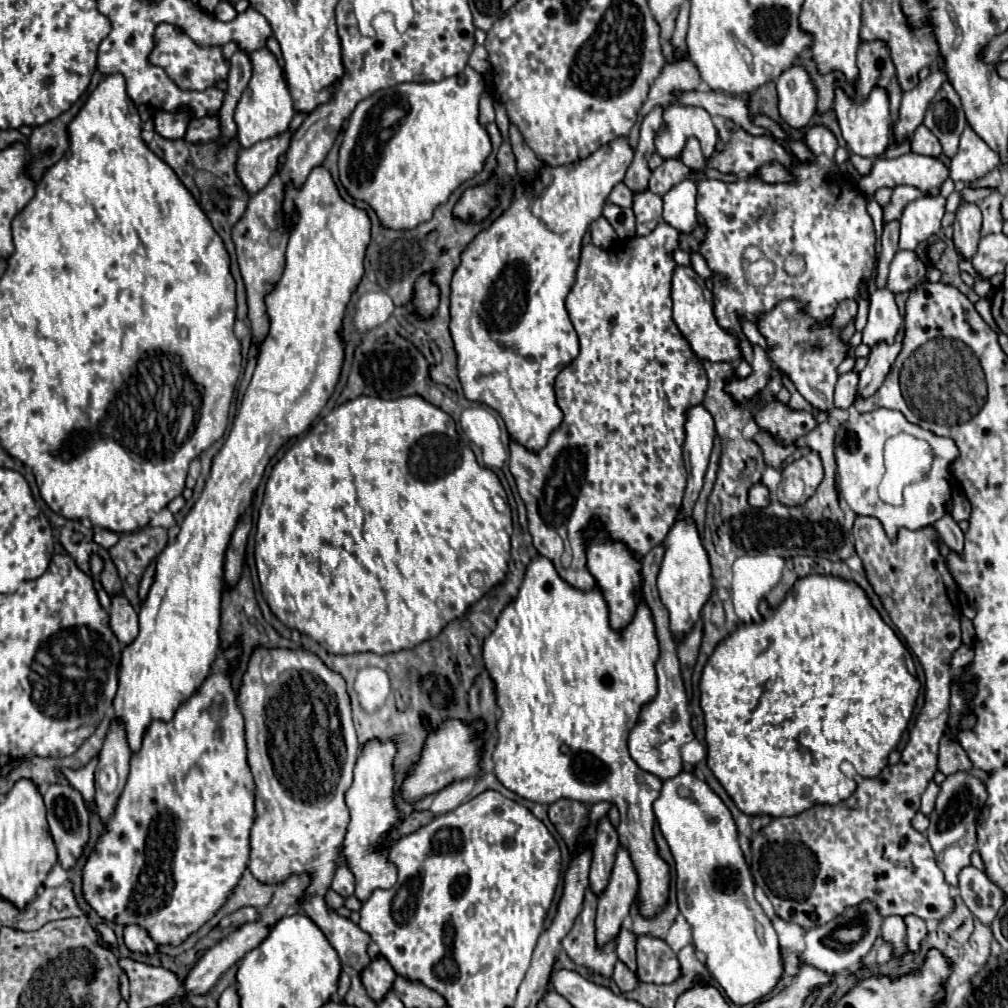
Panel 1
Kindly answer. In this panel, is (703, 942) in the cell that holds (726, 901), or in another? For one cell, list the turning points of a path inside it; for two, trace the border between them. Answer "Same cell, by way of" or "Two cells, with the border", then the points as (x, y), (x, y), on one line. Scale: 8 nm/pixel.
Same cell, by way of (712, 921)

